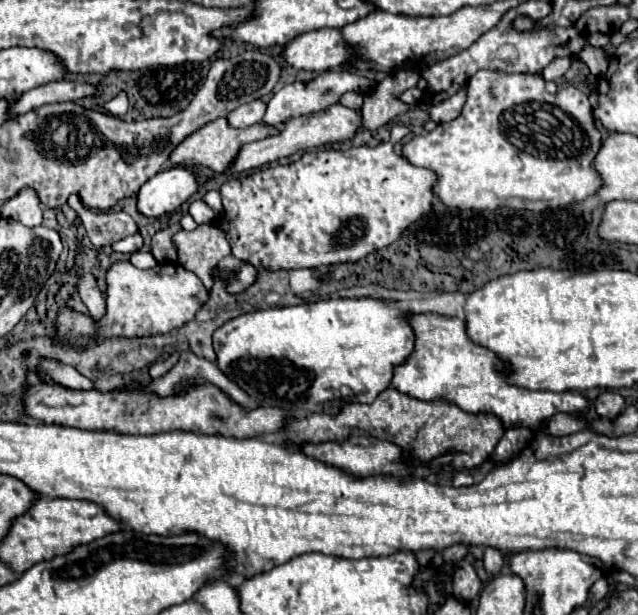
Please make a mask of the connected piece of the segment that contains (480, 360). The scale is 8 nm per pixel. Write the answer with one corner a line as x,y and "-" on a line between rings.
425,312
415,314
411,318
411,326
417,336
415,352
403,366
395,368
395,376
391,382
393,388
411,398
425,402
445,398
469,414
495,414
505,430
509,430
511,426
537,430
539,422
551,420
559,412
579,418
587,416
589,412
589,400
579,392
531,392
527,388
509,384
509,366
495,352
487,350
485,346
475,346
475,342
467,338
465,316
457,318

